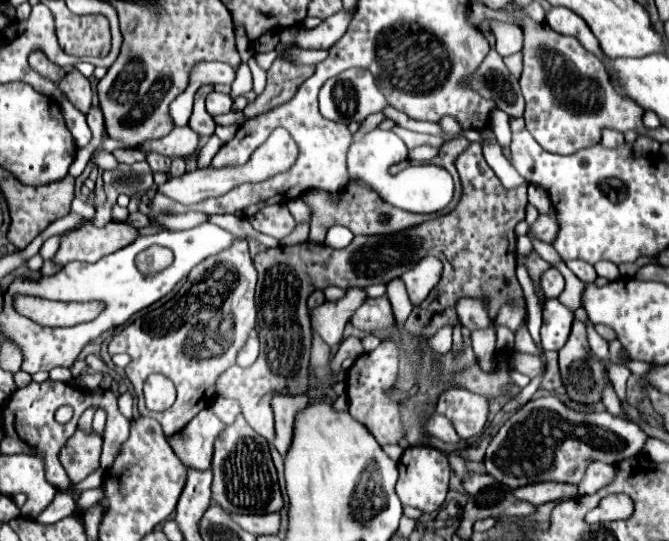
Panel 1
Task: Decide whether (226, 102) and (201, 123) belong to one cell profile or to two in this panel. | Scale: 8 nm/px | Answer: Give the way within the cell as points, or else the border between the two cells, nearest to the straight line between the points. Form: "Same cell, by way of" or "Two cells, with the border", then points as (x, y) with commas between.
Two cells, with the border (213, 90), (206, 97), (206, 111), (208, 111), (208, 113), (210, 113), (210, 115), (214, 117)

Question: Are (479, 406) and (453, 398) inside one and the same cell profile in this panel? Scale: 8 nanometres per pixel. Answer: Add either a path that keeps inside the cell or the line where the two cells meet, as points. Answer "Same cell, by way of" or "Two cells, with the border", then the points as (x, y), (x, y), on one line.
Same cell, by way of (464, 395)

